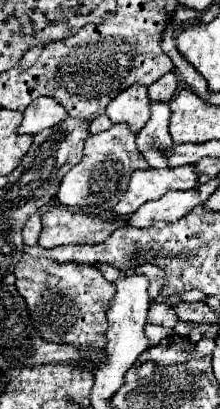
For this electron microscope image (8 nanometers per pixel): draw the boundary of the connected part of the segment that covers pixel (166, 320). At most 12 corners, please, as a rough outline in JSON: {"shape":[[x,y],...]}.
{"shape":[[152,304],[148,322],[174,328],[178,324],[172,306]]}

